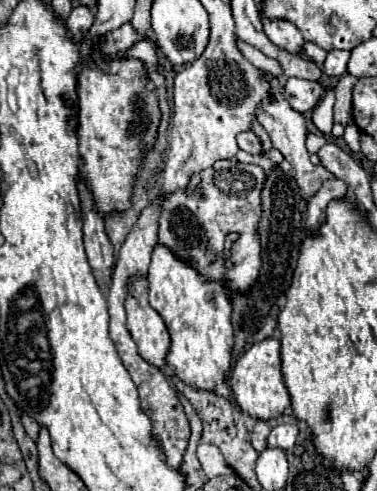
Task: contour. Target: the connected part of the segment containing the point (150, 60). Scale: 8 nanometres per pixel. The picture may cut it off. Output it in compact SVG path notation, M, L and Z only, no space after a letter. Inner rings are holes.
M136 40L136 42L122 54L122 58L126 58L126 60L136 60L136 58L138 58L138 60L144 64L144 68L146 68L148 74L156 72L156 68L158 68L156 48L154 48L152 44L148 44L146 40Z

